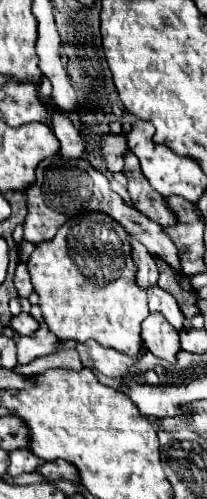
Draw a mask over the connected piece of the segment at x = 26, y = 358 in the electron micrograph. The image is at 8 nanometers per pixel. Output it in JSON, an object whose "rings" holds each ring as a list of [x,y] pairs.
{"rings":[[[41,322],[39,330],[35,334],[17,338],[17,362],[29,364],[31,360],[35,360],[39,356],[53,354],[59,344],[61,342],[57,342],[57,338],[53,338],[53,334],[49,334],[49,328],[45,326],[45,322]]]}

